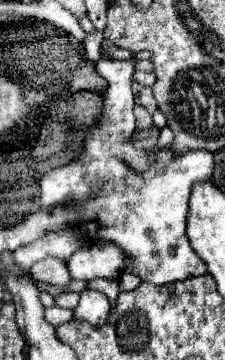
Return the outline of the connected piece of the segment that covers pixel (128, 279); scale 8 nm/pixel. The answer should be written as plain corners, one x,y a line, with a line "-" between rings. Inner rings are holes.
128,270
128,272
124,272
124,274
120,276
120,290
124,290
124,292
126,292
126,290
134,290
134,288
140,286
140,282
142,282
142,280
136,276
136,272
130,272
130,270

